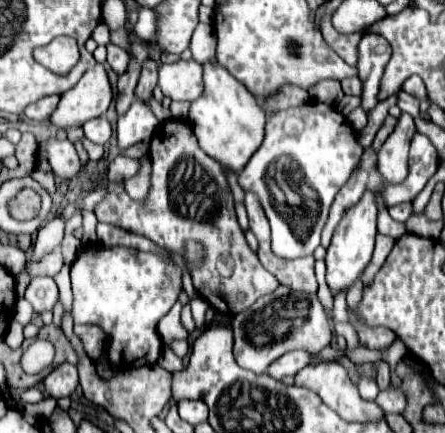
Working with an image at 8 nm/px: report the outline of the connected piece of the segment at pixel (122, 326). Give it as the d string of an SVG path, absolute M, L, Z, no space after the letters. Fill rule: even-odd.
M91 245L71 265L71 285L75 323L93 323L107 333L107 361L115 369L145 367L159 361L163 343L157 335L157 323L179 297L181 269L177 265L167 265L155 253Z

